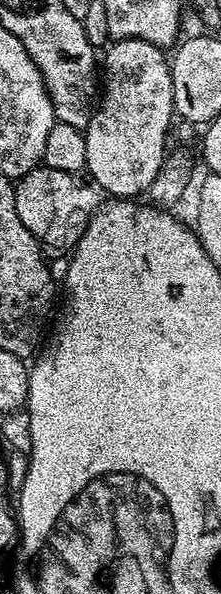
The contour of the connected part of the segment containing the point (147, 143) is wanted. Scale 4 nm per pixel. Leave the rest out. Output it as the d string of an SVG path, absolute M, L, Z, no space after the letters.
M120 38L112 41L110 45L106 47L105 53L107 53L107 67L102 67L101 70L101 97L98 99L95 114L91 117L91 122L86 128L85 140L85 156L87 157L87 169L86 173L91 174L90 181L94 183L100 191L105 192L108 190L108 195L114 196L119 200L131 200L142 192L150 191L153 180L157 176L157 172L163 166L163 159L165 157L165 151L167 146L167 129L171 126L171 118L173 119L173 111L175 105L173 104L173 84L171 83L171 63L168 55L164 53L162 49L153 44L149 44L145 40L137 40L136 38Z

